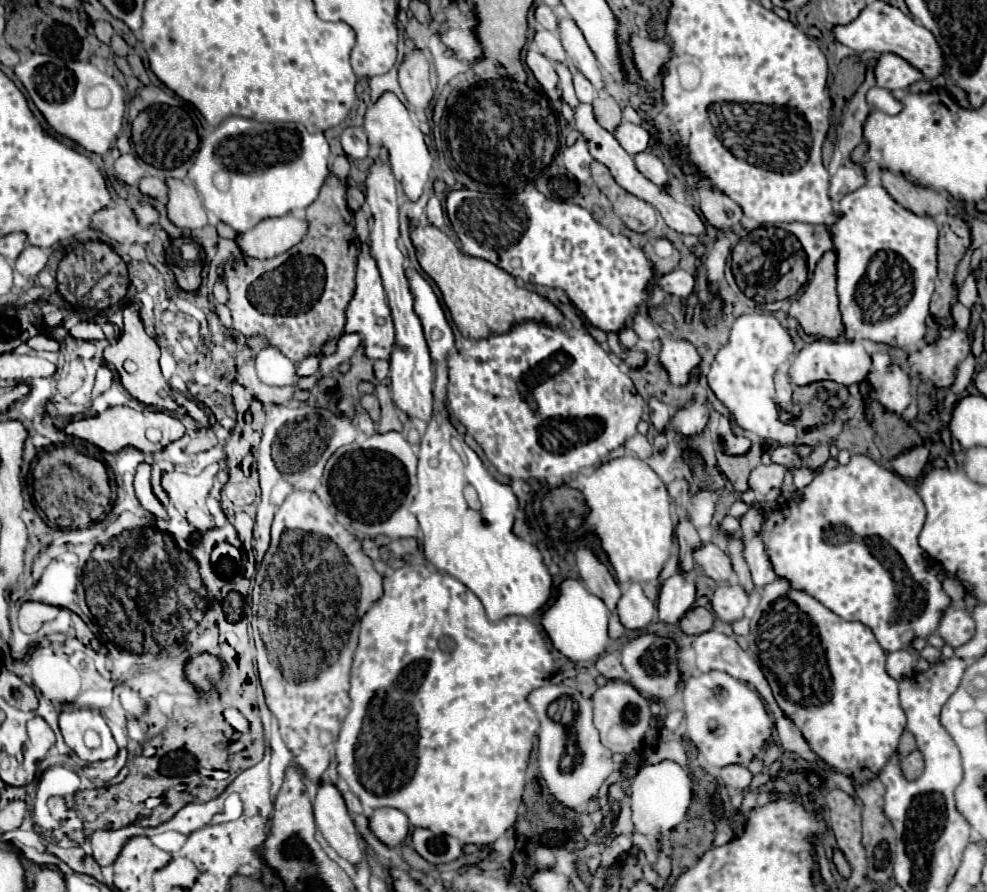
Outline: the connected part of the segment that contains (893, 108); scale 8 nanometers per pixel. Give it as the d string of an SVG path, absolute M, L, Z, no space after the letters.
M873 86L869 92L867 92L867 102L869 106L885 112L885 114L897 114L901 112L901 102L897 100L897 96L885 88L877 88Z

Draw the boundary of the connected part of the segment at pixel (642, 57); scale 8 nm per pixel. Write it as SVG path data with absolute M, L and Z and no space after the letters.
M633 34L629 38L629 46L633 52L633 64L645 82L653 80L659 74L661 66L667 64L669 60L669 44L665 42L649 40Z

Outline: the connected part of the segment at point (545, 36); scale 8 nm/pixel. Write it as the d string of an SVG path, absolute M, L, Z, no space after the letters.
M539 28L539 30L535 30L533 42L535 42L537 50L539 50L545 58L549 58L549 60L553 60L553 62L557 62L557 60L565 62L565 60L567 60L565 50L561 48L561 40L559 40L557 32L551 32L551 30L543 30L543 28Z

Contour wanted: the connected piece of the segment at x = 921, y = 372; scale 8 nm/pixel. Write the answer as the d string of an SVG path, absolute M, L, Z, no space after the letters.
M955 330L947 338L939 336L931 344L923 344L911 352L903 364L903 370L925 384L935 388L951 388L955 382L955 368L971 352L967 332Z

